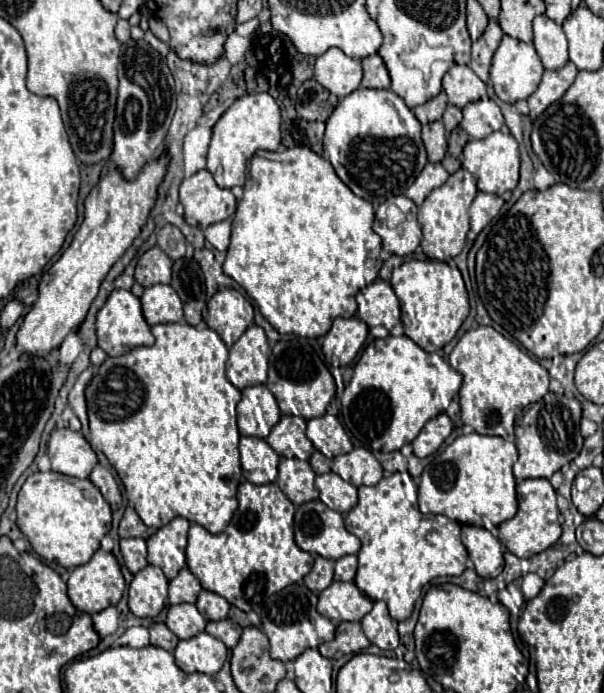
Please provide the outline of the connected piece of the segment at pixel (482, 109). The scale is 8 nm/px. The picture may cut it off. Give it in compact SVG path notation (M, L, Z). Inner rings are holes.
M483 97L475 103L469 103L463 107L463 121L461 127L475 139L485 139L493 131L499 131L503 127L505 119L495 101L489 97Z

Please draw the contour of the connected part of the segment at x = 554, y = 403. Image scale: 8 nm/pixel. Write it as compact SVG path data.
M549 391L543 399L525 407L521 421L515 425L515 437L517 437L515 443L519 451L519 459L513 465L516 480L549 479L565 463L571 463L583 447L579 421L581 421L581 403L575 397L565 397Z

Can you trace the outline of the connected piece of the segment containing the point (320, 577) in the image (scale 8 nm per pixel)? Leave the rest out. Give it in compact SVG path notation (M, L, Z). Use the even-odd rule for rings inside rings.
M317 557L311 573L305 577L305 585L311 591L319 593L319 591L327 589L331 585L331 581L333 581L333 561L325 559L325 557Z

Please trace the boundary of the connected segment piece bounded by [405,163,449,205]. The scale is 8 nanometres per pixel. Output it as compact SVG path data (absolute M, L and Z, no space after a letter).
M427 163L425 169L415 179L415 183L405 191L405 197L415 201L417 205L421 205L433 189L441 187L447 181L447 177L449 177L449 173L443 169L441 163Z

